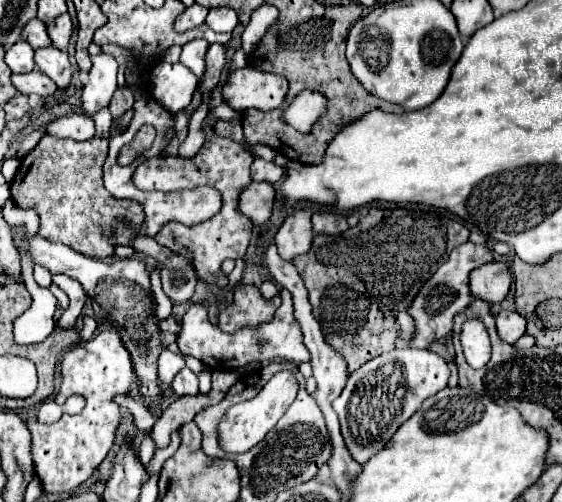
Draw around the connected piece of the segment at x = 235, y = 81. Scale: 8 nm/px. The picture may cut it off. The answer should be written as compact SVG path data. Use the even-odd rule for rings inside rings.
M251 65L237 69L223 85L223 99L235 111L271 111L281 105L285 93L287 81L283 77L253 69Z

